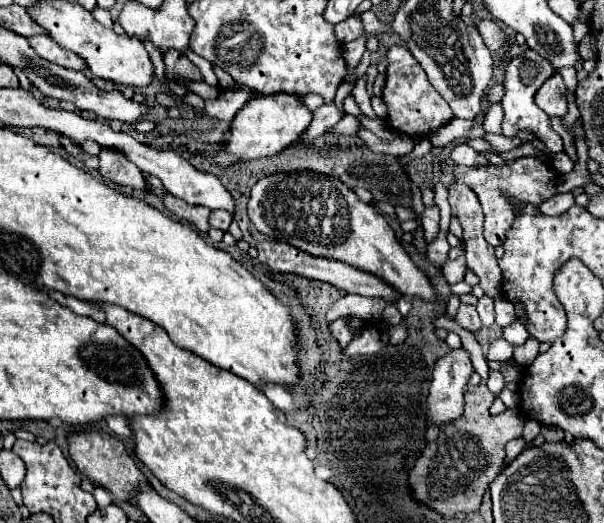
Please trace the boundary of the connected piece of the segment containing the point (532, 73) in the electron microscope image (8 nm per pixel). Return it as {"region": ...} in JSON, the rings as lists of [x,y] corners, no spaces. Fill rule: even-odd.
{"region":[[[526,50],[522,56],[516,56],[508,68],[506,68],[506,78],[504,78],[504,86],[506,86],[506,94],[502,98],[502,106],[504,106],[504,120],[502,120],[502,134],[508,138],[514,138],[520,130],[530,130],[534,132],[544,144],[546,148],[556,154],[562,152],[562,138],[552,130],[550,118],[546,112],[542,112],[538,106],[532,106],[532,98],[538,90],[538,86],[542,86],[556,70],[552,68],[552,64],[548,60],[542,60],[540,54],[536,54],[534,50]]]}

